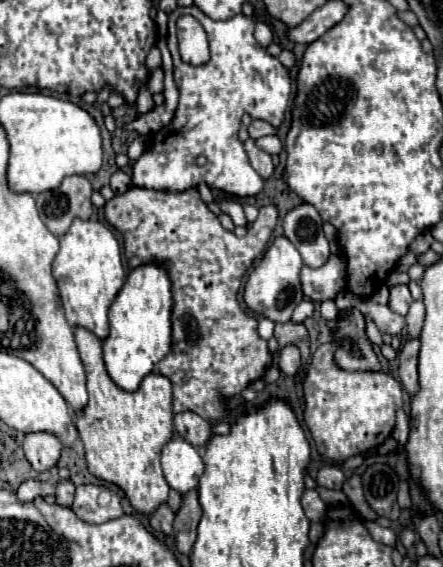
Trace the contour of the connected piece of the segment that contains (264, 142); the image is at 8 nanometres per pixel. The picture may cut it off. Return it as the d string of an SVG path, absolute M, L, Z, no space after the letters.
M261 136L261 138L255 140L255 144L257 144L261 150L265 150L267 154L271 154L271 156L275 156L275 154L279 154L279 152L283 150L281 140L279 140L277 136Z

